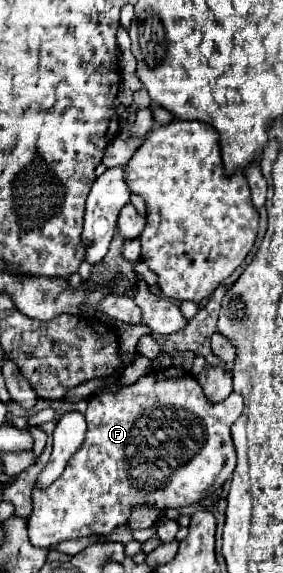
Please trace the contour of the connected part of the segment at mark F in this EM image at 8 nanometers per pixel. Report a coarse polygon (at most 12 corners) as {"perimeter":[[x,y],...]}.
{"perimeter":[[183,369],[89,397],[29,539],[109,535],[235,467],[243,399]]}

